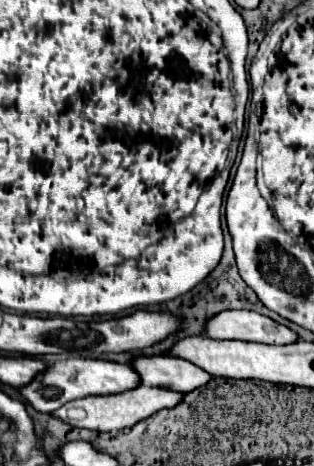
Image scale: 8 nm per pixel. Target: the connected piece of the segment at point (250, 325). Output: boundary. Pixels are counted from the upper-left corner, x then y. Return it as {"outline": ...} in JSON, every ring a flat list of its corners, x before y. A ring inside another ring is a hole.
{"outline":[[224,310,208,320,206,336,214,340,244,340,260,344,292,344,298,334,268,316,248,310]]}

